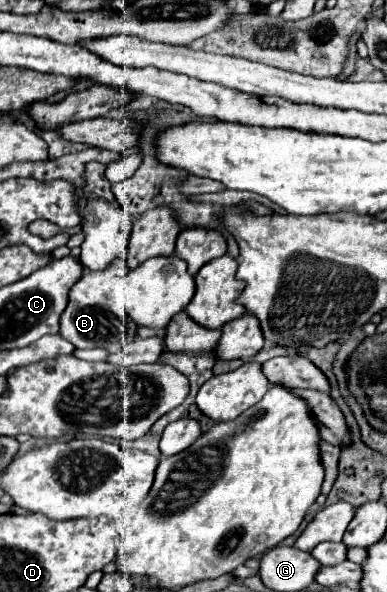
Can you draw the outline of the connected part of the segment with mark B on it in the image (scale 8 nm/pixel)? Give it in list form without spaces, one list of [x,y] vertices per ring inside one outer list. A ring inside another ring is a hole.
[[[116,258],[116,262],[102,272],[84,272],[84,276],[72,286],[68,308],[64,310],[60,320],[62,338],[72,342],[76,348],[104,348],[110,354],[118,352],[124,344],[132,342],[136,338],[138,326],[134,326],[134,322],[130,322],[128,316],[114,314],[110,304],[112,300],[108,298],[114,280],[124,278],[126,274],[128,274],[128,266],[120,258]]]

